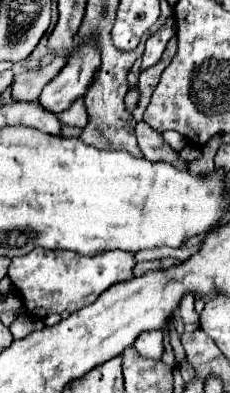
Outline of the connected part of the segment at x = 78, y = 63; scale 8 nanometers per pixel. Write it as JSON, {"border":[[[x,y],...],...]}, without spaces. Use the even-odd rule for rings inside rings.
{"border":[[[95,44],[75,46],[67,66],[53,78],[39,96],[39,106],[59,114],[67,110],[77,98],[87,92],[95,72],[99,68],[99,50]]]}

